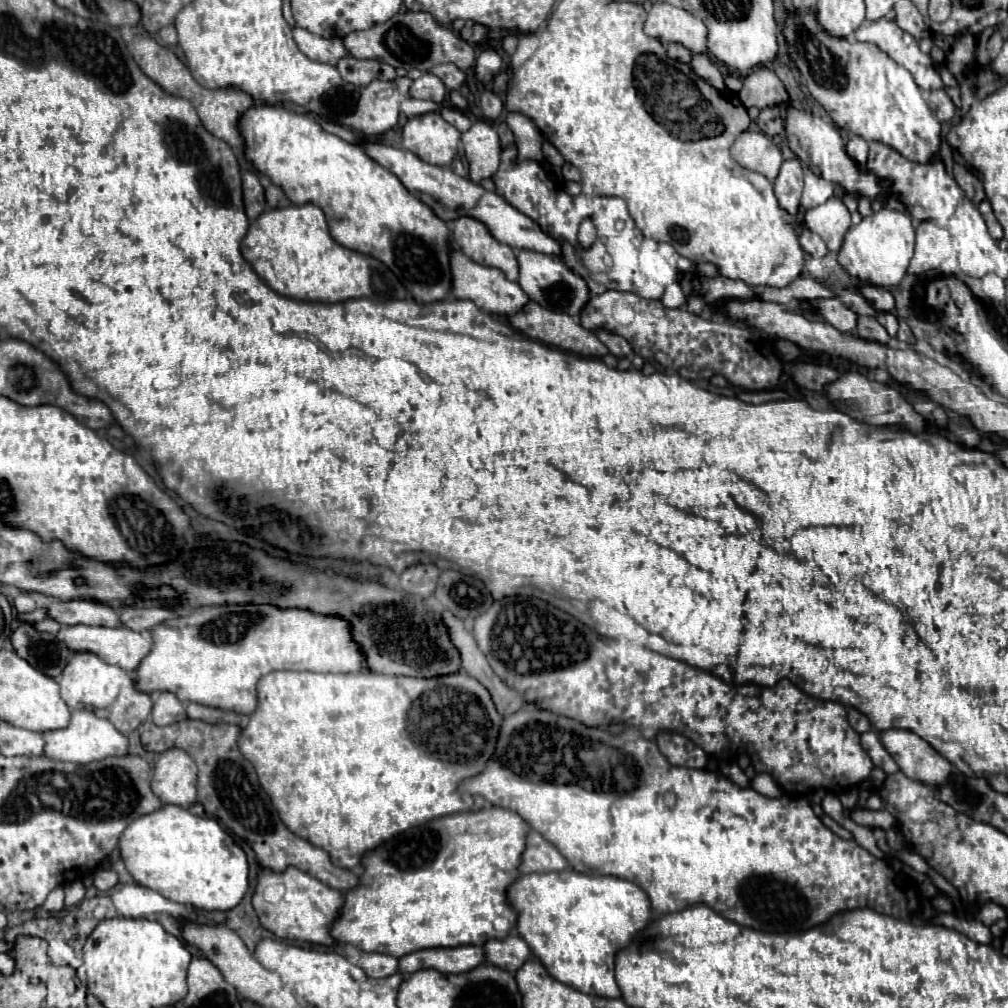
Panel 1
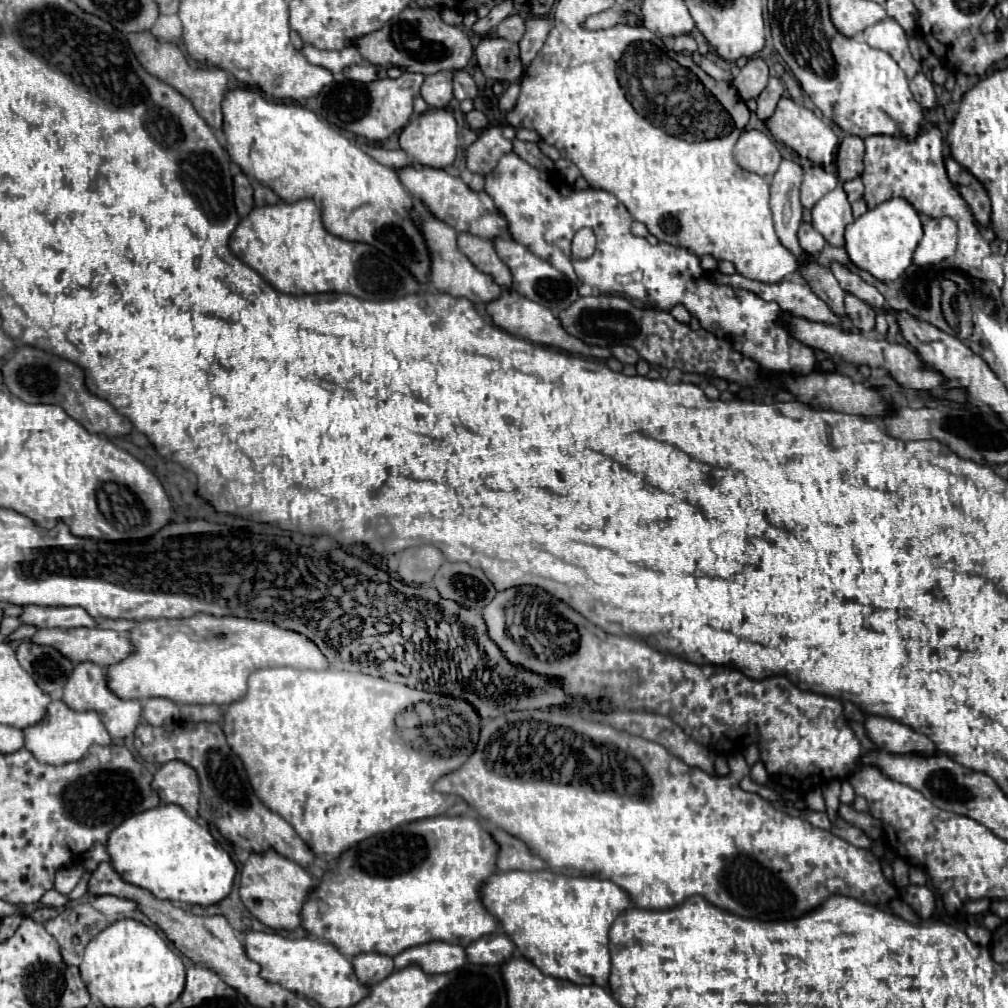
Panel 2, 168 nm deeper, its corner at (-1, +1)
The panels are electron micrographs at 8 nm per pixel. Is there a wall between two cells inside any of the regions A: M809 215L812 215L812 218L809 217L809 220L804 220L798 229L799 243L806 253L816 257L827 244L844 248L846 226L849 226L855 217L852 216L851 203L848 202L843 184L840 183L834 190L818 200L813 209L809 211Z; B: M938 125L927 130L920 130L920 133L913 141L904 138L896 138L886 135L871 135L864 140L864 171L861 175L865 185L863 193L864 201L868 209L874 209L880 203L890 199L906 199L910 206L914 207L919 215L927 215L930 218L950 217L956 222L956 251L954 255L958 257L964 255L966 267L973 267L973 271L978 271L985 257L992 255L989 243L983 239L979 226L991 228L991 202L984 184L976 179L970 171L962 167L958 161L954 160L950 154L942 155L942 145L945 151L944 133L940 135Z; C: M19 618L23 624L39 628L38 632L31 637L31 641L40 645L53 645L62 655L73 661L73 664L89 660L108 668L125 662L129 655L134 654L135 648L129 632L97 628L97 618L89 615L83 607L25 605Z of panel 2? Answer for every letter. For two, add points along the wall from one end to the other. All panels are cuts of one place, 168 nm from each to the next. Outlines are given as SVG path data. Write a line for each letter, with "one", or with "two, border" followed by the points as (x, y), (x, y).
A: two, border (809, 219), (811, 225), (827, 243)
B: two, border (946, 155), (944, 166), (948, 178), (969, 206), (975, 221), (979, 225)
C: two, border (39, 628), (70, 628), (75, 626), (96, 628)

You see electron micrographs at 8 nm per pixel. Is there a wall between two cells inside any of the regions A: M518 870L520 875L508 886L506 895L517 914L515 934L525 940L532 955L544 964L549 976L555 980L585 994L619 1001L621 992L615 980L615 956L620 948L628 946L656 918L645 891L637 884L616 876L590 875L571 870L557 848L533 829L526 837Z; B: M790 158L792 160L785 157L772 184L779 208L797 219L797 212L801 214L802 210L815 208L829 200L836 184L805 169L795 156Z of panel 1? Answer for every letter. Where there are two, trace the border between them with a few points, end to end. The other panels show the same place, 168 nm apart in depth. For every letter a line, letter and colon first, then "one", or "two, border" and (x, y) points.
A: two, border (569, 867), (557, 871), (520, 874)
B: two, border (805, 169), (803, 171), (803, 187), (799, 200), (801, 210)

